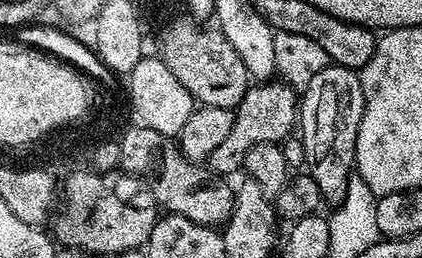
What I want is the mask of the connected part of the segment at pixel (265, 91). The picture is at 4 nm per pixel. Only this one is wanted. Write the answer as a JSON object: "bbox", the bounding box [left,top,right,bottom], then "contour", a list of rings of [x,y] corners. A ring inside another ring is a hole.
{"bbox":[209,80,300,175],"contour":[[[268,80],[258,84],[248,85],[241,104],[234,109],[235,123],[233,132],[220,144],[213,148],[209,166],[216,175],[235,174],[243,170],[243,157],[253,149],[266,142],[282,143],[283,139],[292,137],[300,115],[300,99],[297,92],[282,80]],[[293,129],[293,130],[291,130]],[[219,173],[219,174],[218,174]]]}

